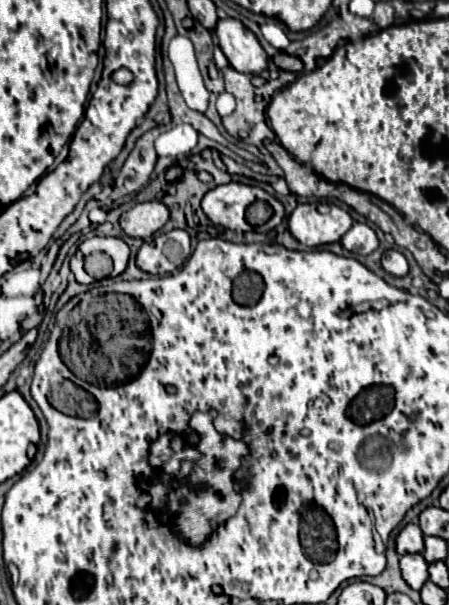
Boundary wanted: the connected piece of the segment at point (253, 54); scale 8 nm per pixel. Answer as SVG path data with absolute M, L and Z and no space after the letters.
M222 18L218 20L214 34L234 70L244 74L260 74L264 68L268 68L268 54L242 22L234 18Z

